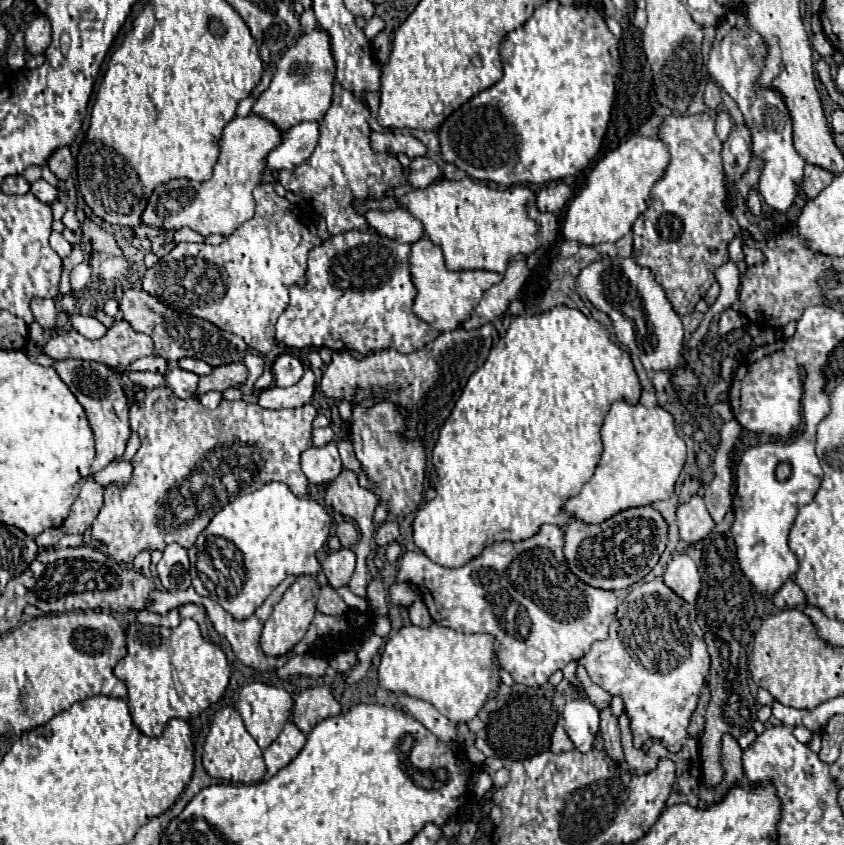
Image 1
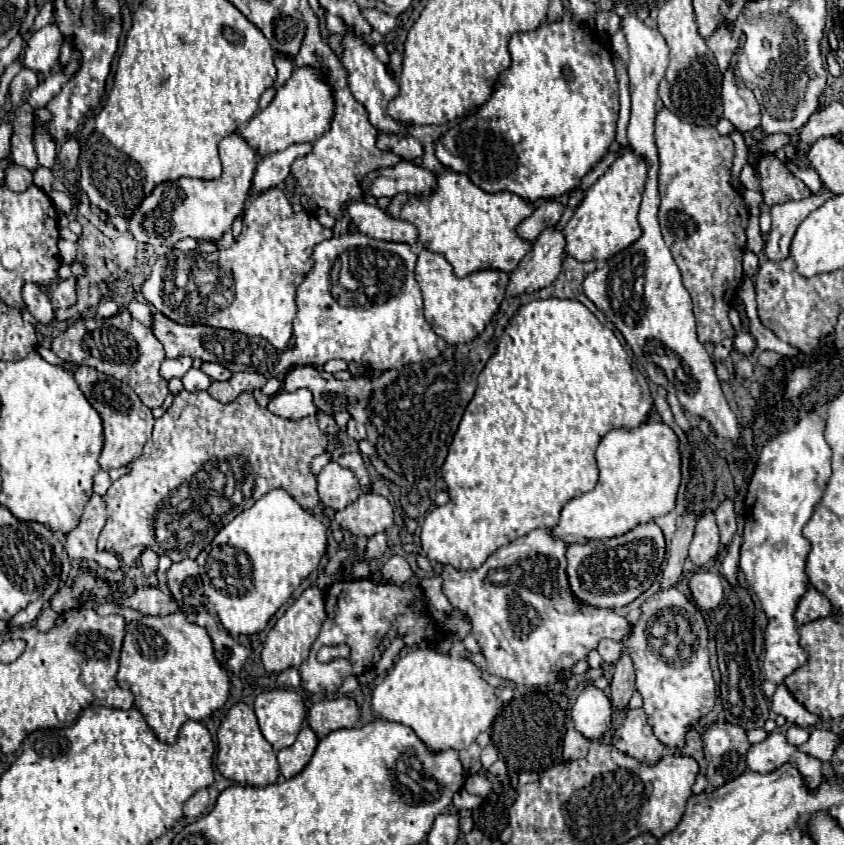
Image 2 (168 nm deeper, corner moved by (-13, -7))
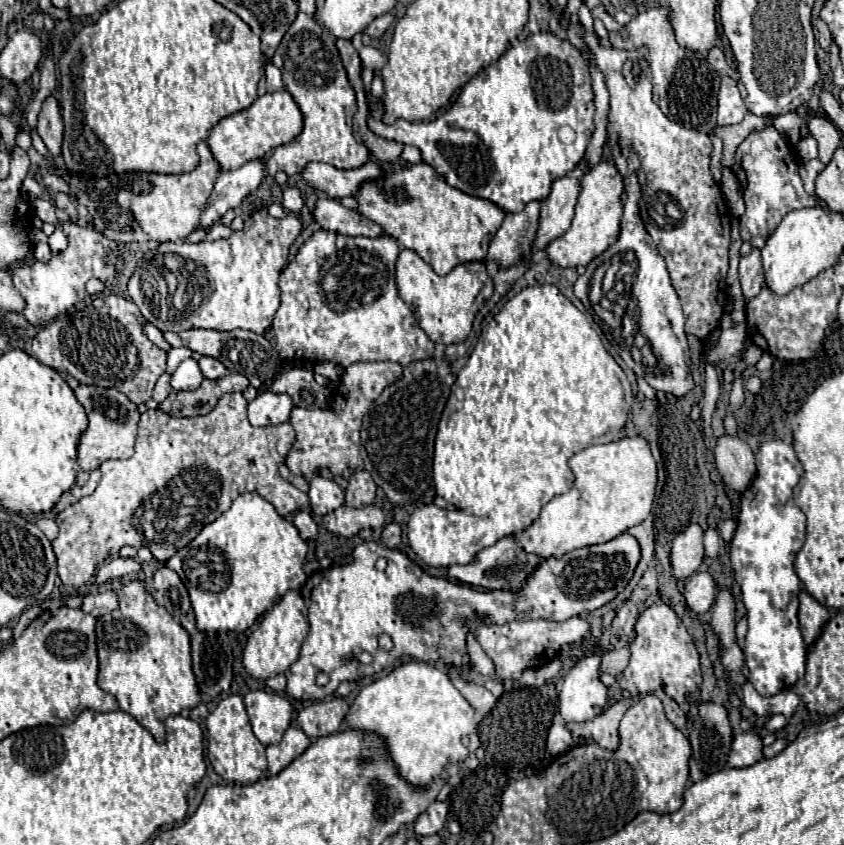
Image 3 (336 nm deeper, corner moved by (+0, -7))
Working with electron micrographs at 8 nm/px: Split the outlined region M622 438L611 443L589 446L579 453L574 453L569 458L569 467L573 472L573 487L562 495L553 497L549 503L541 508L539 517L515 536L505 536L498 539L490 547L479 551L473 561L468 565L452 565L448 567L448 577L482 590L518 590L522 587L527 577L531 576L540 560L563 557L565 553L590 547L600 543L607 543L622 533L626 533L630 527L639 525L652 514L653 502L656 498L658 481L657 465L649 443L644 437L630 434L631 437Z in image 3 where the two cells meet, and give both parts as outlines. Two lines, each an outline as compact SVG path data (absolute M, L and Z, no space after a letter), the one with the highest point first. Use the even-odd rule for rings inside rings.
M626 436L606 445L589 446L569 458L573 487L553 497L527 529L515 533L515 540L525 553L537 555L540 560L560 559L569 551L607 543L652 514L658 481L656 460L644 437Z
M505 536L498 539L490 547L479 551L473 561L468 565L452 565L448 567L448 577L482 590L518 590L522 587L527 577L531 576L539 565L540 558L532 553L525 553L519 547L514 536Z

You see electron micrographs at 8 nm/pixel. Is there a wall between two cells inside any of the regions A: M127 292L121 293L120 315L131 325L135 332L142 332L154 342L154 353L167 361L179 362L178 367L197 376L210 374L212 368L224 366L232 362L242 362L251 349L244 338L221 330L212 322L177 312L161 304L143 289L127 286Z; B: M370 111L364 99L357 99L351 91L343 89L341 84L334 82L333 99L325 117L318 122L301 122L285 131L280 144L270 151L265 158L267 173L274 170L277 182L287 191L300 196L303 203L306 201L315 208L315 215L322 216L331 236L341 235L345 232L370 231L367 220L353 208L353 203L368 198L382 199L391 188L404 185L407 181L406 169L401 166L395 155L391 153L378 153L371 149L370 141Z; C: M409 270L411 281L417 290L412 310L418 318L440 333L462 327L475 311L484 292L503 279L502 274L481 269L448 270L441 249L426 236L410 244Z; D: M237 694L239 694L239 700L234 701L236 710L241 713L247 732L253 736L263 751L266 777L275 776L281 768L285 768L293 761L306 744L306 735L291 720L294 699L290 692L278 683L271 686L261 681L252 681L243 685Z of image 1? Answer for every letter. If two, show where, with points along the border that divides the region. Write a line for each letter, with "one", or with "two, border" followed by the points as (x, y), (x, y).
A: two, border (178, 361), (183, 357), (195, 357), (206, 361), (212, 367)
B: two, border (320, 123), (318, 126), (318, 139), (310, 155), (292, 169), (280, 169), (276, 173)
C: one
D: two, border (290, 720), (282, 726), (276, 738), (264, 751)

